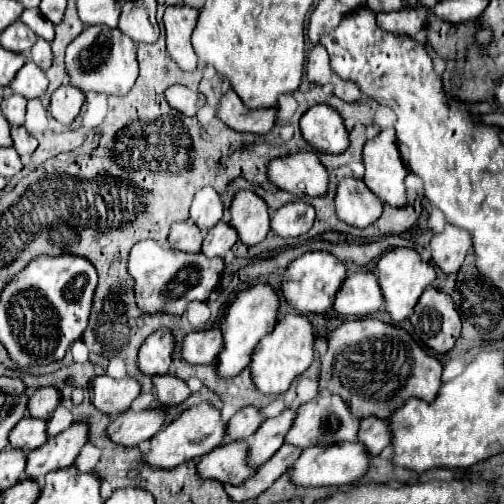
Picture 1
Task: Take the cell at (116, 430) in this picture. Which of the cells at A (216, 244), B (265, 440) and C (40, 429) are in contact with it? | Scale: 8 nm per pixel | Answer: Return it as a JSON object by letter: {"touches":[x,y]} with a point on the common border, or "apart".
{"A":"apart","B":"apart","C":"apart"}

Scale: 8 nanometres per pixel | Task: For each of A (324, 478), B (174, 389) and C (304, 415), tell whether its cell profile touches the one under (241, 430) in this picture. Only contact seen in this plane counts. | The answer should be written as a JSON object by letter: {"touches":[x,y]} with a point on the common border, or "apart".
{"A":"apart","B":"apart","C":"apart"}

